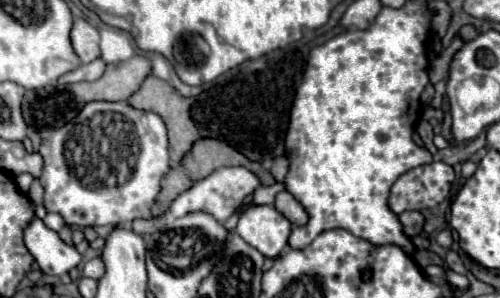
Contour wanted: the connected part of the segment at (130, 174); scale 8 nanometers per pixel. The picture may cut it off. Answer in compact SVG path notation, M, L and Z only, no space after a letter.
M88 102L76 120L42 138L40 150L44 168L40 184L44 186L44 206L58 212L68 226L122 226L128 228L134 218L150 218L150 208L160 192L160 180L170 172L168 132L164 120L154 112L132 108L128 102Z

